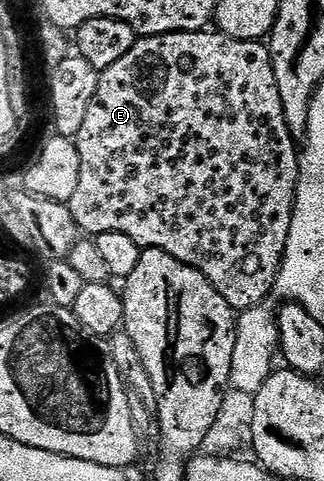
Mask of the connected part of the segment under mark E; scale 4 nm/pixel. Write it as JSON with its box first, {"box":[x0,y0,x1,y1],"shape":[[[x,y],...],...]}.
{"box":[67,29,300,312],"shape":[[[203,29],[137,37],[134,48],[130,48],[122,60],[100,71],[98,88],[94,92],[94,100],[90,100],[86,121],[74,139],[80,161],[78,188],[74,188],[74,196],[67,203],[76,221],[77,231],[84,233],[85,230],[88,236],[122,232],[122,236],[130,236],[130,240],[142,248],[166,252],[174,256],[174,260],[202,272],[202,276],[214,284],[222,300],[226,300],[233,311],[243,312],[267,303],[268,293],[271,295],[276,285],[280,262],[284,259],[286,236],[290,236],[290,220],[296,203],[296,181],[300,175],[300,156],[297,139],[290,132],[282,112],[282,96],[278,96],[278,80],[274,80],[271,49],[263,41],[247,42],[234,40],[219,32],[208,33],[207,29]]]}

